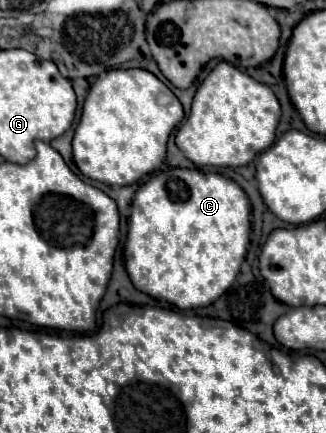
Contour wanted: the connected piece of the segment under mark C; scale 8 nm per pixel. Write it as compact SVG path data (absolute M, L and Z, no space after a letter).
M167 169L167 171L153 175L147 183L143 183L137 189L137 193L133 197L133 213L129 219L129 231L127 231L127 243L125 243L125 269L129 273L131 283L135 285L135 289L143 291L145 295L155 297L155 299L165 299L179 309L197 309L197 307L211 305L231 287L231 283L235 281L239 267L245 259L247 245L249 245L249 229L251 229L249 215L251 215L251 205L249 205L245 191L235 181L231 181L219 173L203 173L199 169Z

